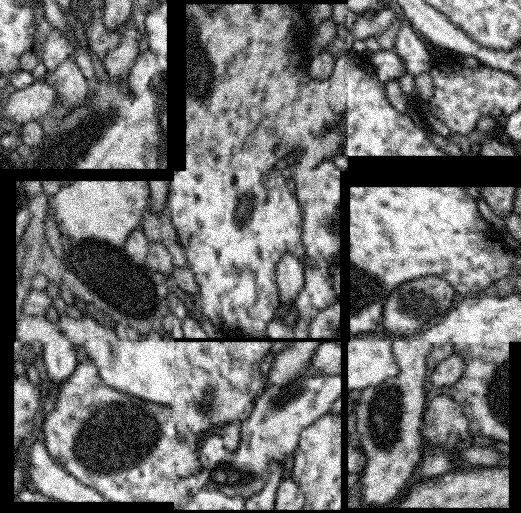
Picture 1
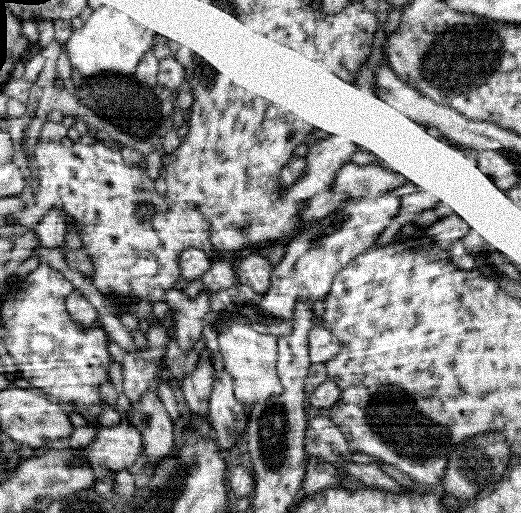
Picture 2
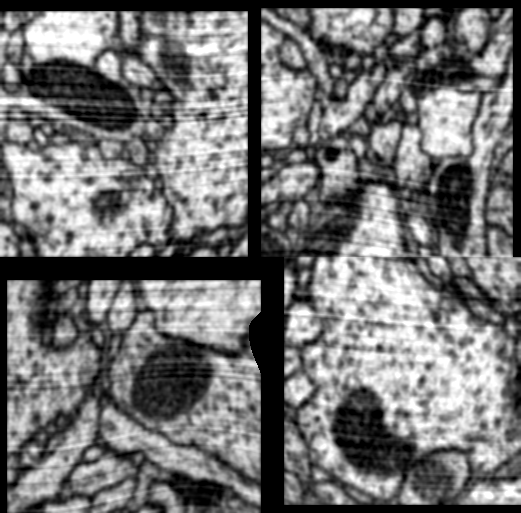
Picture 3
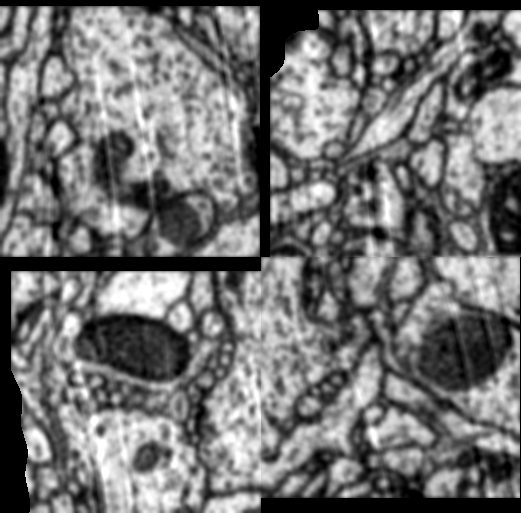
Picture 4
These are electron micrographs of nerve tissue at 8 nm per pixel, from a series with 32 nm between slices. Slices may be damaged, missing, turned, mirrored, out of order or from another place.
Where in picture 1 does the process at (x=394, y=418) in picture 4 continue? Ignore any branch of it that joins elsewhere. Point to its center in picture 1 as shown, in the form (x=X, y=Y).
(x=331, y=360)

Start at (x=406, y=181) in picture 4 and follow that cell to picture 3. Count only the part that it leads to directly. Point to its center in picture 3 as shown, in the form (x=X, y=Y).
(x=359, y=147)

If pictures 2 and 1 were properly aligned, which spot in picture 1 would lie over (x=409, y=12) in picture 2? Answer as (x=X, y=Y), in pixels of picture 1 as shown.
(x=67, y=386)

